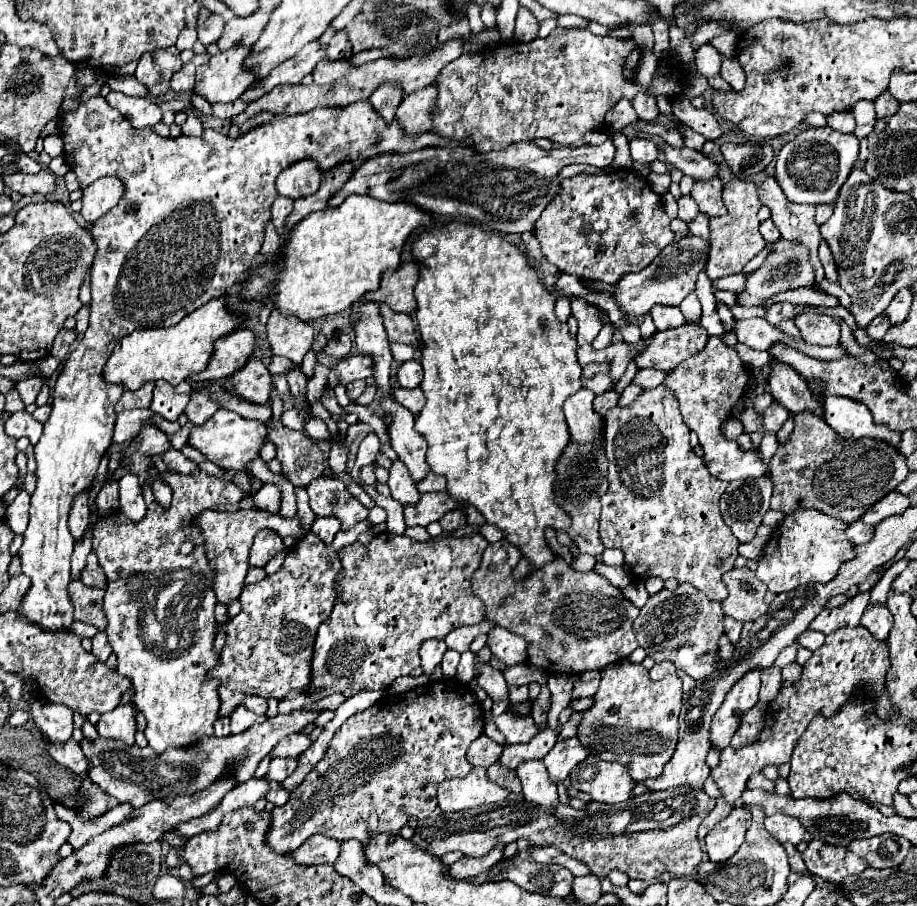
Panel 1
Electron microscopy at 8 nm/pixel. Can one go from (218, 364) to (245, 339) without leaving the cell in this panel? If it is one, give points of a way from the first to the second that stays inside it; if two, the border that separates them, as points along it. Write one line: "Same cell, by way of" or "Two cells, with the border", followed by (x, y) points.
Same cell, by way of (228, 345)

